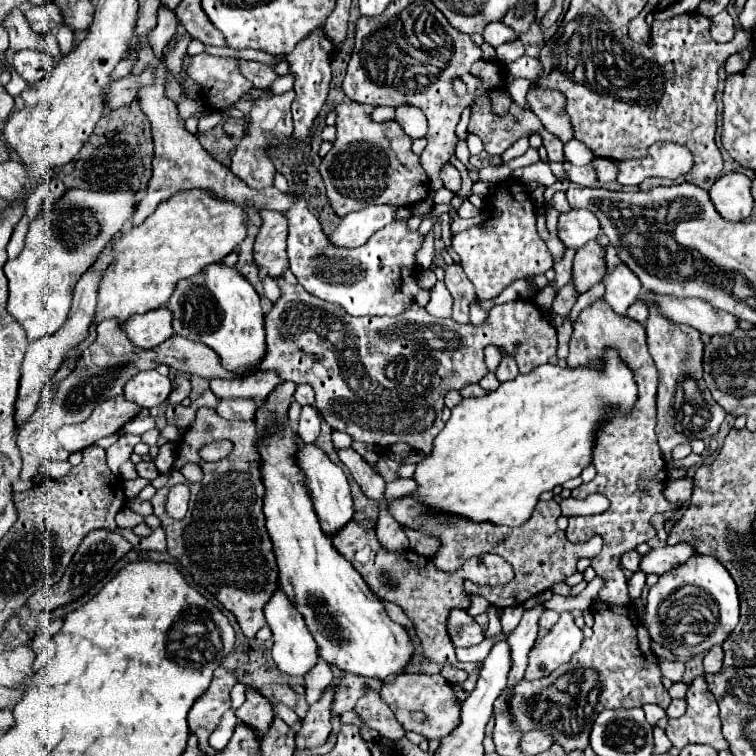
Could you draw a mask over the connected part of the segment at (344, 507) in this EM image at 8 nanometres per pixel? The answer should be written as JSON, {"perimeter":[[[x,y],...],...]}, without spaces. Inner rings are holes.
{"perimeter":[[[300,444],[298,466],[302,468],[302,472],[306,476],[306,486],[310,490],[312,500],[314,500],[314,510],[316,510],[316,514],[320,518],[322,530],[324,530],[326,536],[332,538],[334,534],[338,534],[352,520],[352,514],[354,514],[346,474],[342,472],[340,466],[330,462],[330,458],[324,452],[320,452],[320,448],[316,448],[314,444]]]}

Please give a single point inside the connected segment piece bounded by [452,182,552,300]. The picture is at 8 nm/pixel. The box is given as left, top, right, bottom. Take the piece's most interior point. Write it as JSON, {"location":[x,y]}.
{"location":[508,249]}

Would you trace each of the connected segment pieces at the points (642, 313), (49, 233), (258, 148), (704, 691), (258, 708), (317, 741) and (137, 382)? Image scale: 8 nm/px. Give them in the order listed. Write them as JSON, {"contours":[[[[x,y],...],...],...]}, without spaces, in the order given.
{"contours":[[[[634,302],[634,304],[628,308],[626,316],[632,318],[632,320],[636,320],[636,322],[640,322],[640,324],[644,324],[644,322],[648,320],[648,308],[646,308],[644,304],[640,304],[640,302]]],[[[70,188],[62,198],[44,204],[42,214],[28,224],[24,250],[4,264],[8,278],[8,312],[22,324],[30,340],[56,332],[72,302],[72,290],[80,276],[98,260],[106,244],[122,232],[136,210],[136,194],[128,190],[90,192]]],[[[288,90],[288,92],[280,94],[280,96],[254,100],[254,106],[250,110],[250,120],[248,120],[248,126],[246,126],[246,136],[236,146],[236,152],[232,156],[232,166],[230,166],[230,170],[236,176],[240,176],[250,188],[260,190],[260,188],[272,186],[276,168],[274,168],[272,160],[268,158],[268,148],[274,144],[274,138],[284,140],[286,136],[290,136],[290,132],[292,132],[290,104],[292,104],[292,100],[294,100],[294,90]]],[[[698,676],[688,686],[688,710],[676,720],[668,720],[666,734],[674,748],[682,750],[688,744],[708,744],[716,750],[728,748],[720,730],[718,704],[706,686],[706,678]]],[[[248,686],[246,702],[236,710],[236,718],[242,724],[250,726],[256,732],[256,738],[260,740],[268,732],[268,728],[274,720],[274,712],[272,712],[272,706],[268,704],[268,698],[262,696],[260,690]]],[[[326,690],[322,698],[308,708],[306,718],[300,726],[300,736],[296,738],[296,750],[322,746],[326,738],[332,732],[332,702],[334,702],[334,690]]],[[[156,370],[138,372],[124,386],[124,398],[142,408],[160,406],[170,396],[170,392],[172,392],[170,378],[158,374]]]]}

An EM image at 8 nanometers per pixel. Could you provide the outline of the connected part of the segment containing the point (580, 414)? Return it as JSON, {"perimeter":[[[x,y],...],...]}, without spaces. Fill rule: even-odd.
{"perimeter":[[[606,352],[604,354],[604,360],[602,360],[602,366],[604,370],[598,372],[596,368],[560,368],[560,366],[552,366],[552,364],[542,364],[540,368],[534,368],[532,372],[528,374],[518,374],[514,380],[510,382],[502,382],[498,386],[498,390],[494,392],[488,392],[486,396],[480,396],[480,398],[462,398],[454,408],[452,408],[452,416],[450,420],[446,422],[444,430],[434,438],[434,448],[428,456],[424,456],[424,460],[416,466],[416,472],[414,472],[414,480],[418,484],[418,488],[410,494],[414,500],[418,500],[420,504],[424,504],[428,510],[432,512],[442,512],[442,514],[452,514],[452,516],[460,516],[460,518],[466,518],[466,520],[472,520],[476,524],[482,524],[482,522],[490,522],[490,524],[496,524],[496,526],[522,526],[530,516],[532,516],[532,510],[536,506],[536,500],[542,492],[548,492],[552,490],[554,486],[558,484],[564,484],[566,480],[570,478],[576,478],[580,476],[580,472],[590,466],[592,462],[592,444],[594,444],[594,432],[596,428],[612,414],[616,412],[630,412],[632,410],[632,404],[636,402],[636,382],[634,382],[634,376],[632,376],[632,370],[620,362],[618,354],[616,352]]]}

